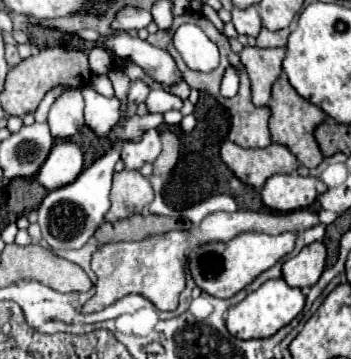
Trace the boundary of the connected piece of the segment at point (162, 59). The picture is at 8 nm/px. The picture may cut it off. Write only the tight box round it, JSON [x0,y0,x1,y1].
[104,33,182,87]

